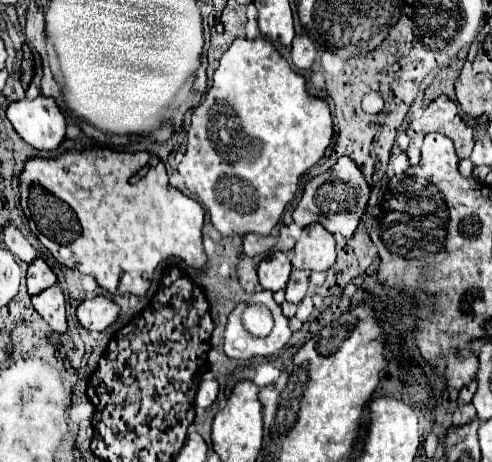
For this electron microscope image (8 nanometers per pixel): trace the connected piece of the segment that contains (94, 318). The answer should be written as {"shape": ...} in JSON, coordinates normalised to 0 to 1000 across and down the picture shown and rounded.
{"shape":[[[195,639],[163,656],[154,686],[179,716],[211,716],[240,686],[240,660],[211,639]]]}

